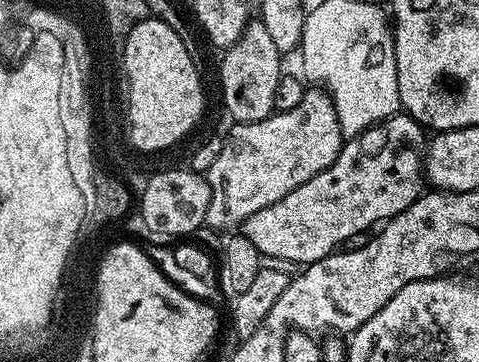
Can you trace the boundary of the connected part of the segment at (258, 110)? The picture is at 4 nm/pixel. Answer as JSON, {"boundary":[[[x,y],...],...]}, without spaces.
{"boundary":[[[258,18],[253,19],[246,26],[242,38],[221,56],[224,57],[220,60],[220,92],[224,95],[225,110],[233,116],[231,119],[237,124],[257,124],[265,120],[267,116],[273,115],[277,111],[276,91],[282,75],[282,69],[280,69],[282,53],[278,50],[278,46],[274,46],[264,23]]]}

